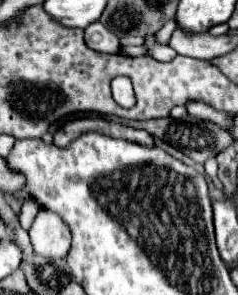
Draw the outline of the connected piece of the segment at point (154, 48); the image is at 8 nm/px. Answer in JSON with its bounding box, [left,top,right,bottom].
[145,35,177,61]

